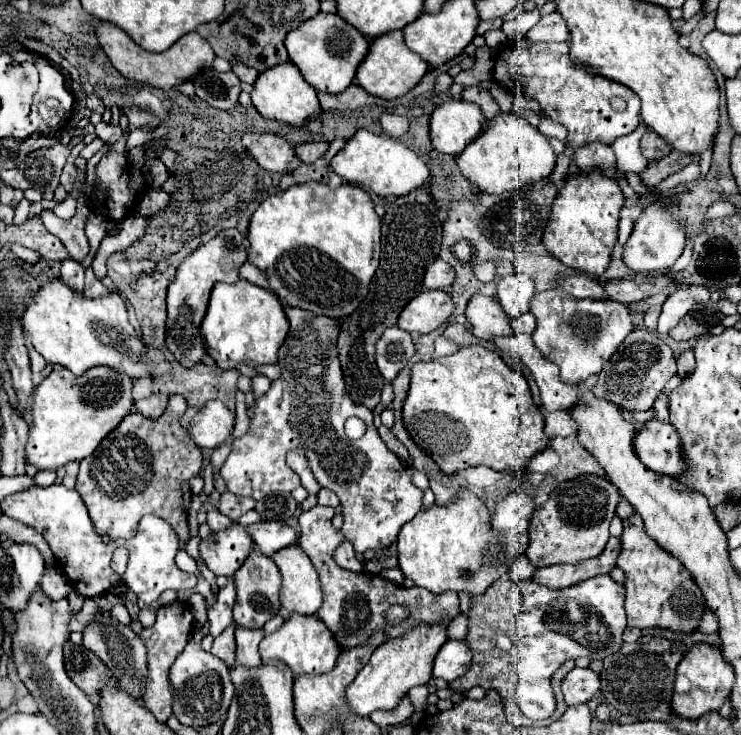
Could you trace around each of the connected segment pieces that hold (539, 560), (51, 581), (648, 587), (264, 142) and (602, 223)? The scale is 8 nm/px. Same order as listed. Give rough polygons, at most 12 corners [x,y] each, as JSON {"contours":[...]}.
{"contours":[[[559,485],[529,529],[535,567],[603,553],[619,491]],[[47,567],[41,589],[51,599],[63,599],[73,589],[63,569]],[[623,521],[629,627],[691,633],[701,589],[671,553]],[[243,133],[265,171],[289,173],[293,147],[275,133]],[[569,175],[545,249],[603,275],[625,205],[615,177]]]}

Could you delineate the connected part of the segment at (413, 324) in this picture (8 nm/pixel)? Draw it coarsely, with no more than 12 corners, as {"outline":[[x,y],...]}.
{"outline":[[421,291],[397,327],[431,333],[453,315],[443,291]]}

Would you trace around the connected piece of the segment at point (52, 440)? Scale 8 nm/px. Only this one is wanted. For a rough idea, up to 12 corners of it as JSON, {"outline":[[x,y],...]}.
{"outline":[[111,367],[53,371],[33,391],[27,461],[81,461],[133,407]]}

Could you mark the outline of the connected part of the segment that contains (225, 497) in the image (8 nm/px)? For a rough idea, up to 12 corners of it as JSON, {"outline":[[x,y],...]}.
{"outline":[[229,491],[219,497],[219,513],[237,521],[255,507],[255,499]]}

